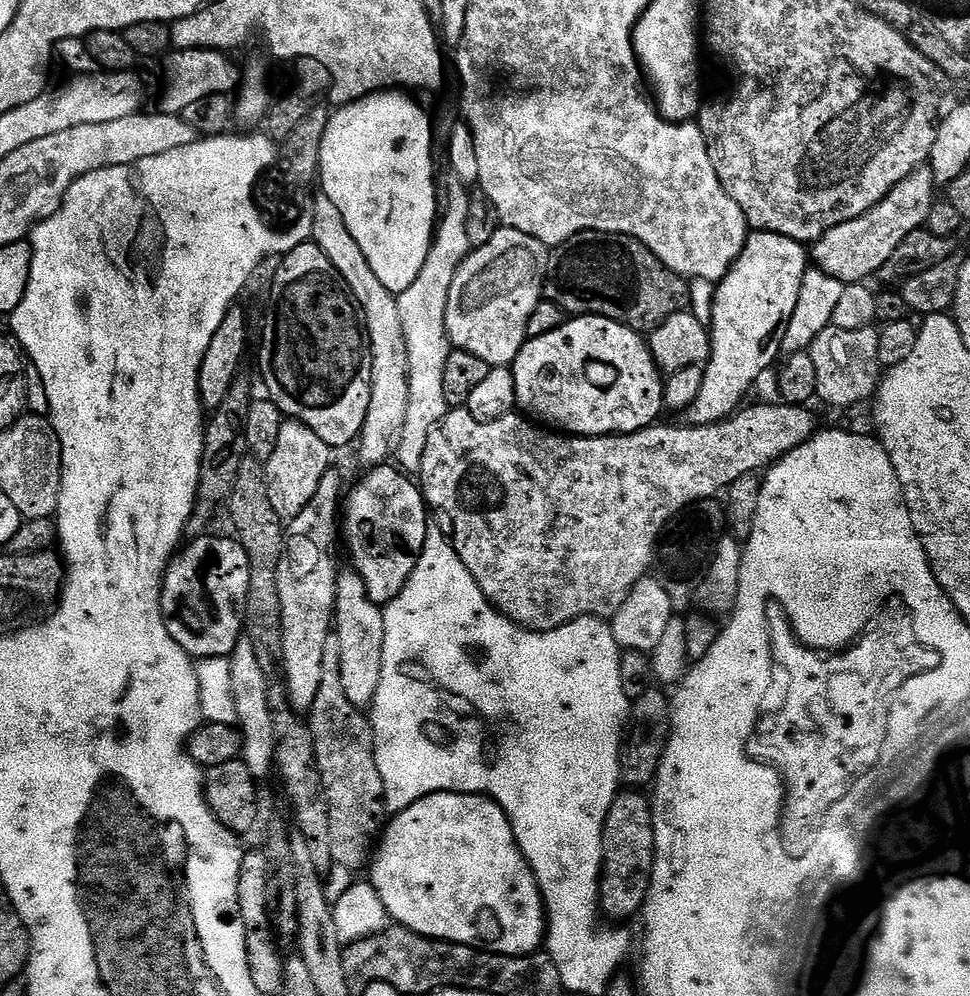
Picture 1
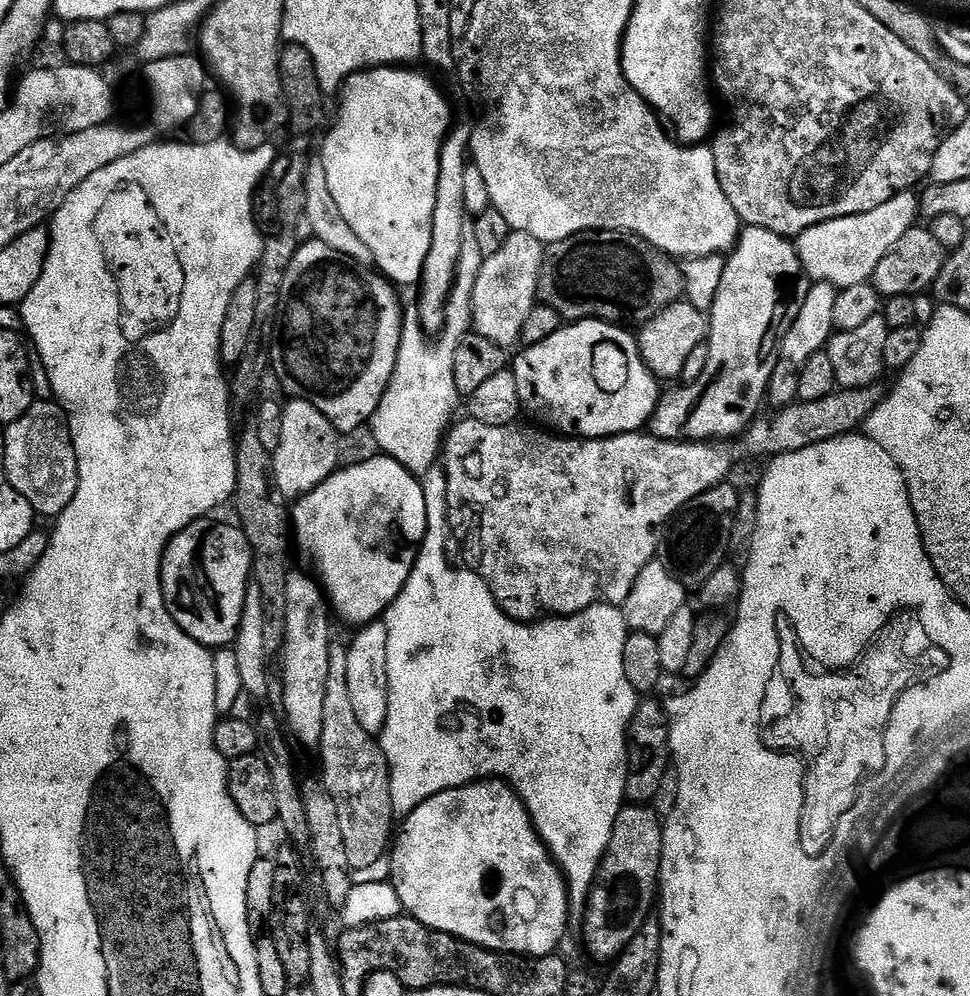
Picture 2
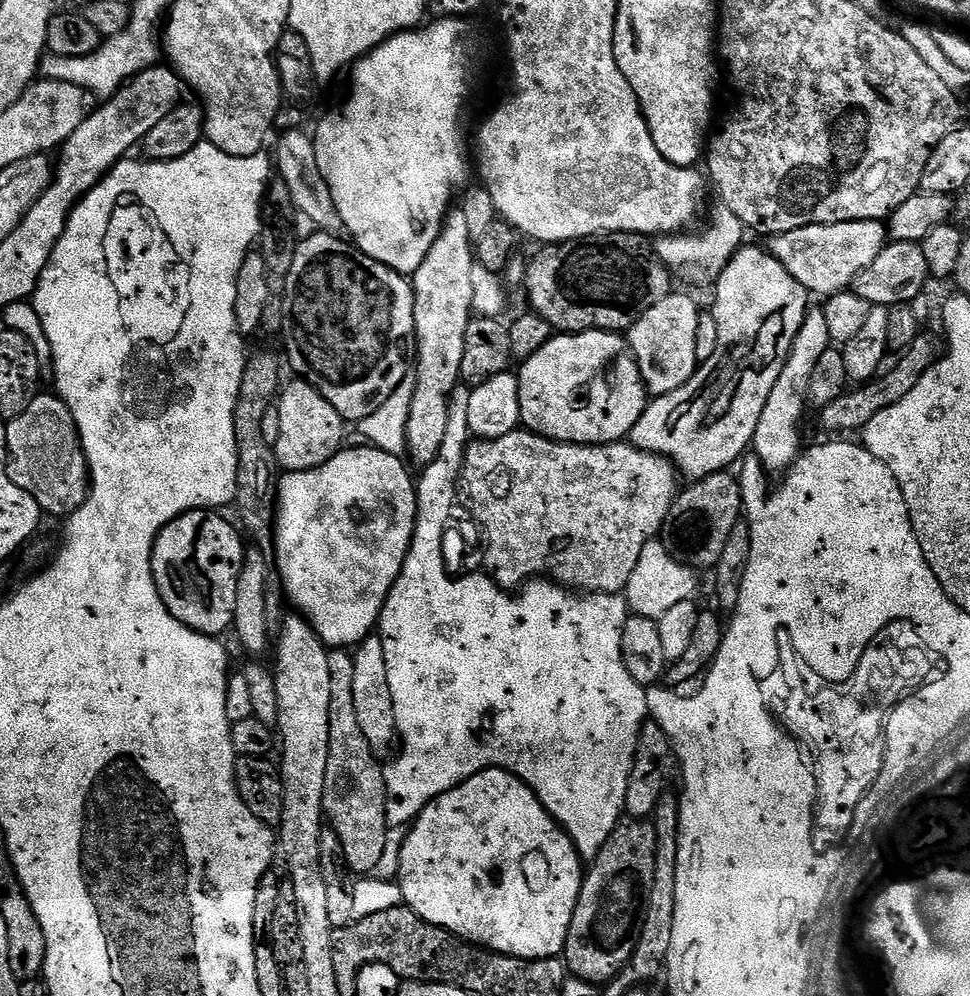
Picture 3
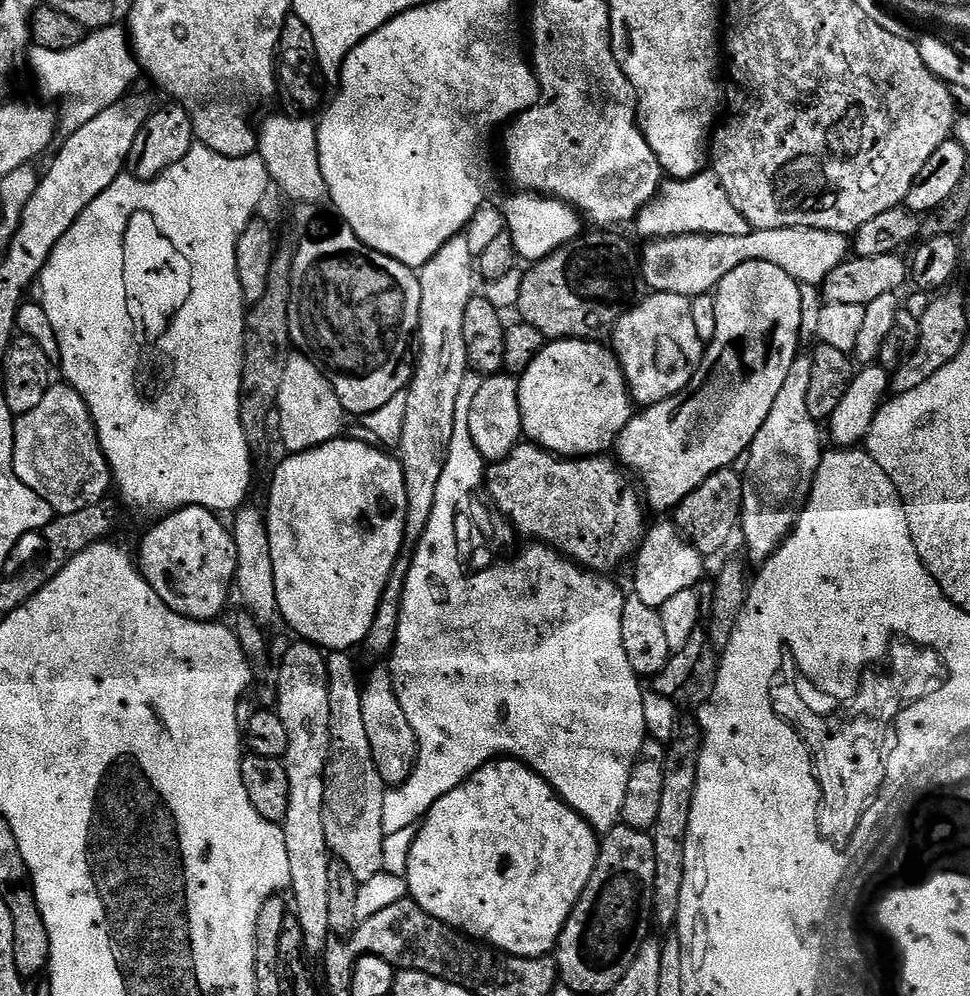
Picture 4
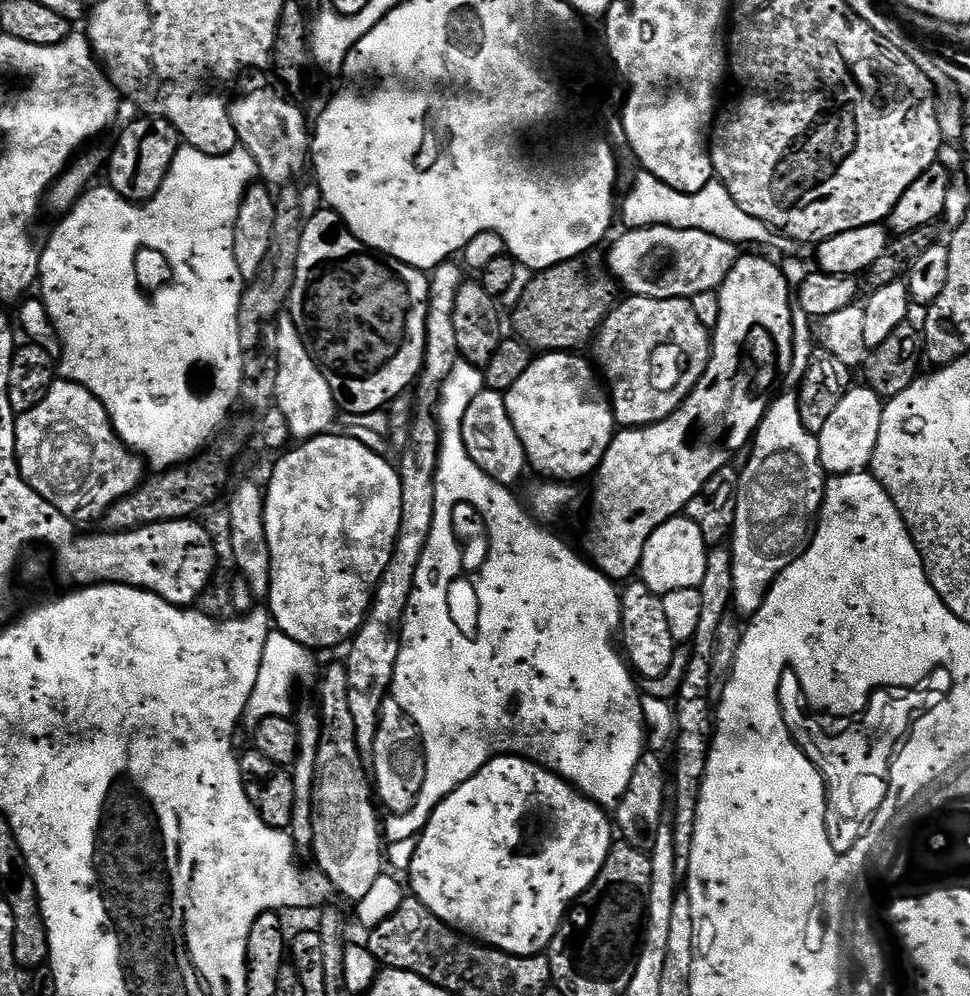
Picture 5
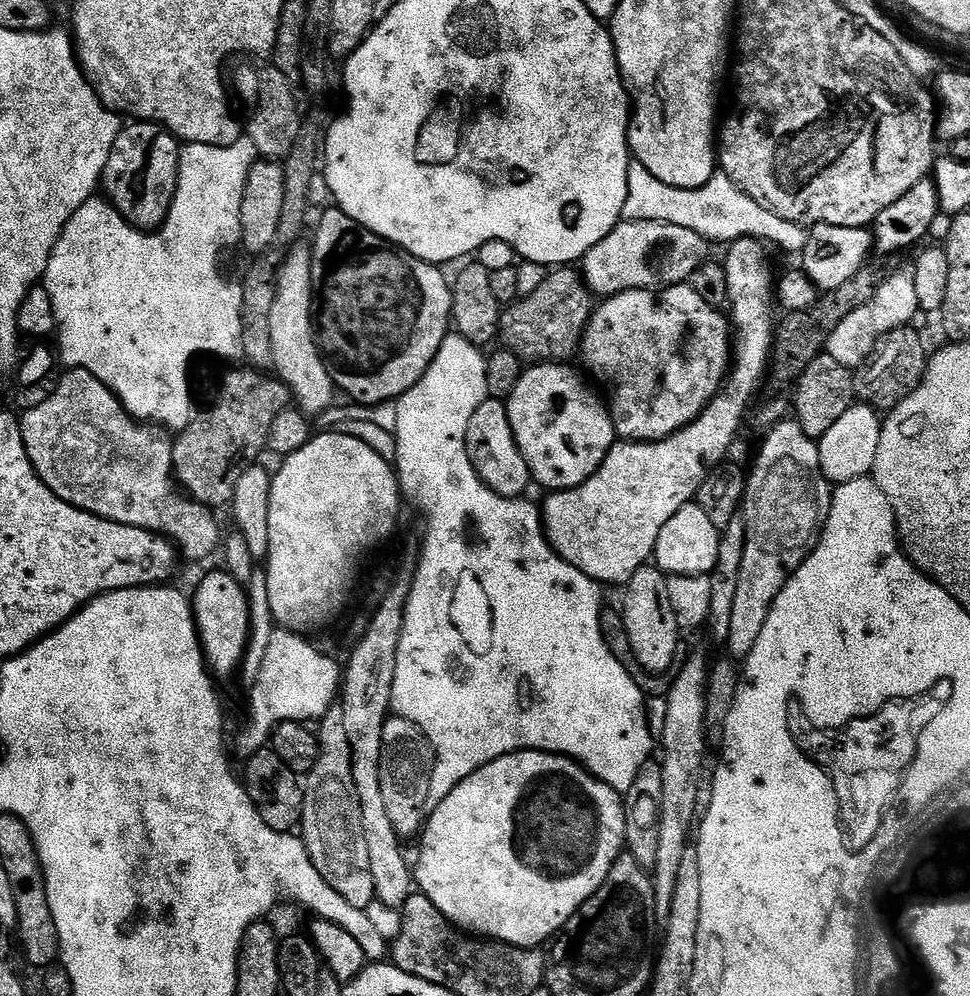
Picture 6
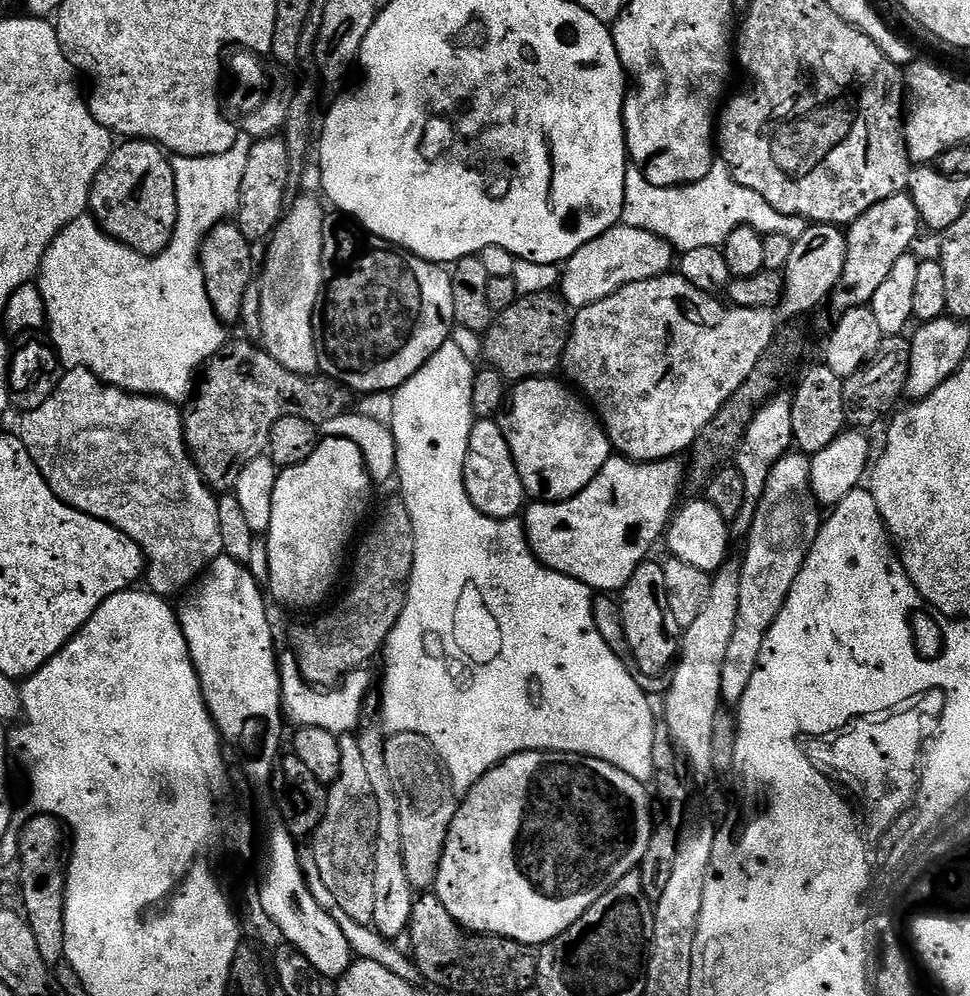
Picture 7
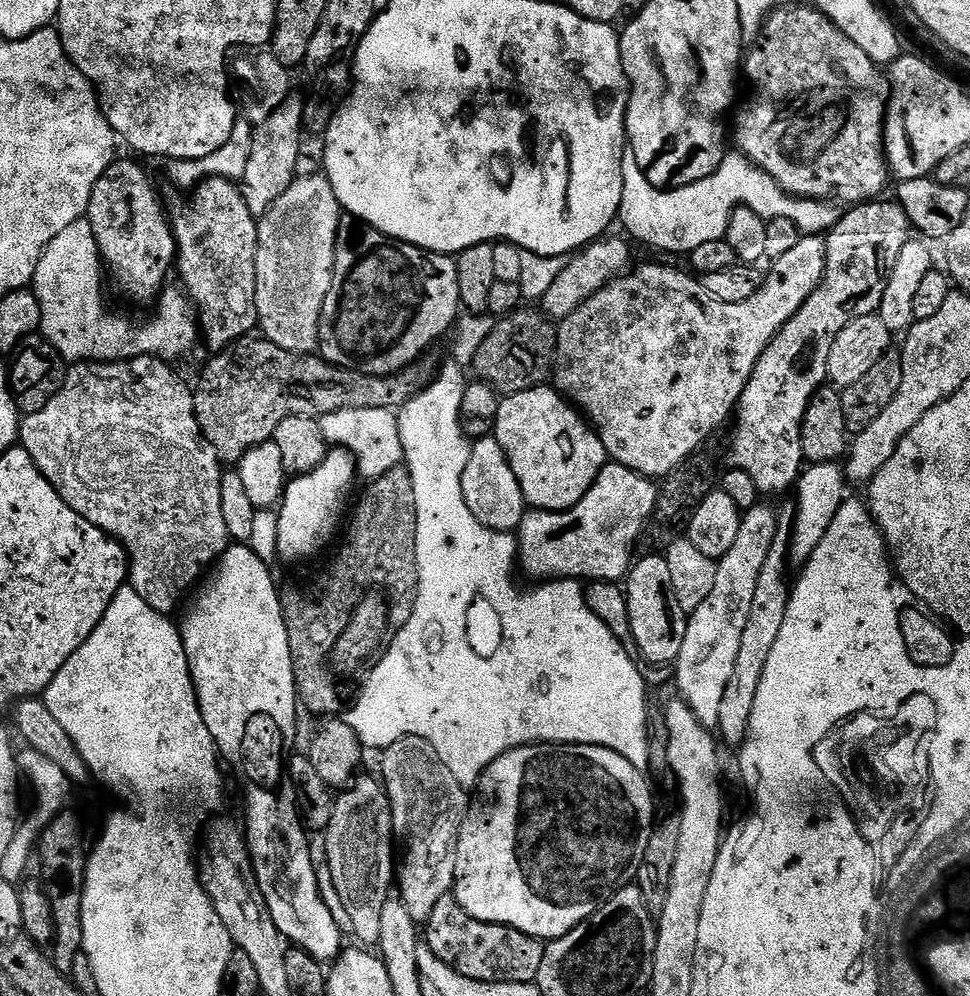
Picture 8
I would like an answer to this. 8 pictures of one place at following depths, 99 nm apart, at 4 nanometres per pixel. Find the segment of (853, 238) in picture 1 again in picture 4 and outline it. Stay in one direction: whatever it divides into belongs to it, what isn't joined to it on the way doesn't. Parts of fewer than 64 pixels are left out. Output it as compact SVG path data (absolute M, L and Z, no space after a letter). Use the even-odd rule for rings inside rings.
M758 228L737 236L661 236L647 241L644 257L638 260L638 276L649 284L652 292L703 296L720 285L730 270L738 270L746 262L770 262L778 270L786 270L797 284L823 285L824 279L843 260L849 259L850 240L843 232L827 232L813 228Z

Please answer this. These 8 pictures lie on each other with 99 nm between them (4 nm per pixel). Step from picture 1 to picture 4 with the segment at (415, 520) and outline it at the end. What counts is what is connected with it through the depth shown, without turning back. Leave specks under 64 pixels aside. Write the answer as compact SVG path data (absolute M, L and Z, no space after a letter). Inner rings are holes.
M337 438L305 452L285 455L285 460L277 466L276 473L272 476L272 489L268 492L268 508L266 507L270 534L270 558L274 558L274 590L278 594L279 619L285 620L300 635L297 637L301 641L314 644L317 648L328 652L348 652L355 644L363 645L370 626L374 622L374 614L378 610L390 574L396 565L396 559L402 555L404 527L406 526L406 482L399 459L395 455L387 456L384 453L387 451L371 443L368 445L360 440L344 439Z

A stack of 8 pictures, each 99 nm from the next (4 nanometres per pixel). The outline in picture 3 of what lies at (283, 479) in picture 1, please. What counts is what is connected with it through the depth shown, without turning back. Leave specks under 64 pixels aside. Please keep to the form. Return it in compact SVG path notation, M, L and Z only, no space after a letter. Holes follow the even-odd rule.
M292 378L289 384L287 381L281 387L275 423L274 431L278 434L278 442L274 446L276 462L284 472L314 470L334 458L334 454L341 451L346 444L346 422L340 417L338 410L334 410L330 402L326 402L317 388L299 378Z

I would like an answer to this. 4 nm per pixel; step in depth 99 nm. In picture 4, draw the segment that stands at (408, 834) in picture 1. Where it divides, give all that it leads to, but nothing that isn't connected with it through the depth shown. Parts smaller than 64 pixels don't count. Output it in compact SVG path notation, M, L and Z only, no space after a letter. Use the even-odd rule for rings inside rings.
M497 758L489 764L483 764L470 779L450 790L450 794L446 794L438 802L434 802L434 806L419 825L418 831L420 833L413 838L412 849L408 852L407 895L415 900L418 906L422 906L426 914L449 924L457 932L515 956L546 956L555 949L582 890L586 890L586 882L590 882L590 874L594 874L596 859L600 857L600 840L597 832L533 768L527 768L525 764L511 758Z

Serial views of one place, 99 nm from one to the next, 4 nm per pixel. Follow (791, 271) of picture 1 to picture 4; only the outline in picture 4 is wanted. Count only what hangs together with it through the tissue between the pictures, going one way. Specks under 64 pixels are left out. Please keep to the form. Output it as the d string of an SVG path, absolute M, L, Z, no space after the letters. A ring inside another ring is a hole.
M746 262L722 278L714 295L718 330L714 338L707 341L694 378L690 378L688 385L678 394L637 411L614 445L615 459L630 470L637 481L644 480L642 496L651 511L653 508L656 512L671 513L691 492L698 490L710 474L733 467L737 463L735 460L747 453L758 430L762 430L762 422L770 418L774 398L778 398L782 391L786 374L790 374L790 366L794 366L802 348L799 284L786 274L786 270L770 266L770 262Z

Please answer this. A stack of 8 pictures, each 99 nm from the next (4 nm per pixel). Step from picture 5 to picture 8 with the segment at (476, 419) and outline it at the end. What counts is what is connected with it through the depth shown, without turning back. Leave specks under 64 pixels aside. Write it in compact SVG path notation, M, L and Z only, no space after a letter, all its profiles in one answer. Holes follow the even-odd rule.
M495 435L479 437L469 447L466 470L462 470L462 498L482 526L511 533L519 529L526 511L522 486L518 486L518 478L514 478L514 470Z

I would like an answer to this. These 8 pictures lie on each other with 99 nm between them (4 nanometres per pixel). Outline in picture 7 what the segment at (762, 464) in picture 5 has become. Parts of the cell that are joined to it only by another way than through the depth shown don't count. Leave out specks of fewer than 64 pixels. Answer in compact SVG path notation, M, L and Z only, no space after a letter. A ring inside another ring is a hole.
M789 450L770 470L770 478L759 489L760 501L756 504L756 513L752 516L752 525L748 528L748 549L744 552L744 564L740 569L740 589L738 590L738 620L734 622L734 634L730 637L730 646L726 649L726 662L722 662L722 686L720 699L725 705L739 705L746 686L758 666L758 654L762 654L762 642L770 626L778 618L794 578L802 570L806 558L812 549L812 543L818 538L822 523L822 505L816 500L811 489L811 462L807 455L799 450Z

